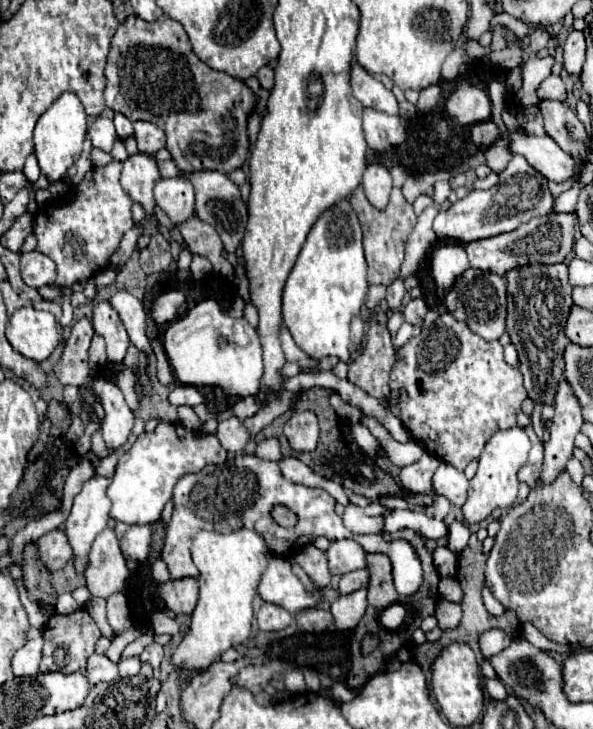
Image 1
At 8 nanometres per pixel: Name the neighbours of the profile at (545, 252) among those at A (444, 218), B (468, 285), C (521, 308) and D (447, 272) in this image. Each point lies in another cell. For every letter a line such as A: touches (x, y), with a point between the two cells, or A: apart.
A: touches (508, 231)
B: touches (486, 270)
C: touches (533, 263)
D: touches (466, 255)

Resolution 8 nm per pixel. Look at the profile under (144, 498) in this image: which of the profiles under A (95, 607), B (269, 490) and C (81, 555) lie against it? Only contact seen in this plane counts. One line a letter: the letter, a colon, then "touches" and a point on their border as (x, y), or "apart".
A: apart
B: touches (197, 471)
C: touches (108, 498)

